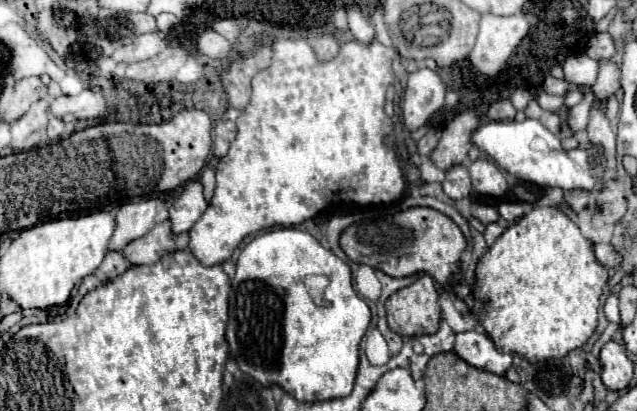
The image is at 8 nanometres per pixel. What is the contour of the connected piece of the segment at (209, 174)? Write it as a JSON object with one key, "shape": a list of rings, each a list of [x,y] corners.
{"shape":[[[207,163],[205,167],[203,167],[203,171],[201,171],[201,183],[203,183],[203,187],[205,187],[205,199],[209,201],[211,199],[211,195],[213,195],[213,189],[215,189],[215,169]]]}

